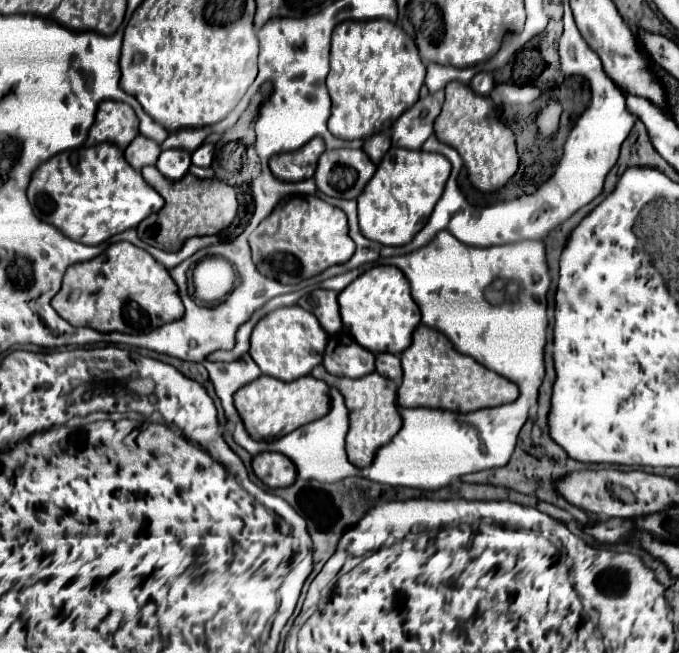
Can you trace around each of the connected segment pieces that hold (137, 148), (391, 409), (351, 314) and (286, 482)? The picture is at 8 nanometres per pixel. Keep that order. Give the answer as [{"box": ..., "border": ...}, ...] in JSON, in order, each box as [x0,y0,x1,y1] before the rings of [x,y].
[{"box":[125,136,161,170],"border":[[[137,136],[125,150],[125,160],[135,168],[141,170],[143,166],[153,166],[161,154],[161,146],[151,138]]]},{"box":[311,364,401,468],"border":[[[321,364],[315,366],[311,374],[315,378],[323,380],[329,386],[335,386],[343,394],[345,404],[351,410],[349,412],[349,434],[347,434],[347,456],[349,456],[349,462],[355,464],[357,468],[371,466],[377,450],[381,446],[385,446],[401,428],[401,416],[399,416],[399,410],[395,406],[395,392],[397,392],[395,382],[389,380],[389,378],[379,376],[377,372],[367,374],[363,378],[357,378],[357,380],[337,378],[337,376],[331,376],[325,370],[325,366],[321,366]]]},{"box":[339,266,421,354],"border":[[[373,266],[355,278],[343,292],[339,292],[339,310],[343,328],[365,346],[369,352],[401,354],[409,342],[413,330],[421,324],[421,312],[411,298],[409,282],[395,266]]]},{"box":[253,452,297,488],"border":[[[261,452],[253,458],[255,476],[271,488],[287,488],[297,480],[297,468],[289,458],[277,452]]]}]

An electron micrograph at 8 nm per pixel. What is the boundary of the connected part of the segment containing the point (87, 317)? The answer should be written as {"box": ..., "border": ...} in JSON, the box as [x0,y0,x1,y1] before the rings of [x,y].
{"box":[51,242,183,334],"border":[[[115,242],[93,260],[71,264],[65,272],[59,294],[51,300],[51,306],[71,326],[89,326],[99,332],[123,332],[123,334],[145,334],[155,330],[157,326],[163,326],[183,316],[183,304],[177,286],[169,276],[169,270],[161,266],[149,252],[141,250],[131,242]]]}

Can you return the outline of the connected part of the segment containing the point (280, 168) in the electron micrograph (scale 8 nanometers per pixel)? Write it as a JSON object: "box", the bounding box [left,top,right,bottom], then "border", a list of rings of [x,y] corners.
{"box":[269,138,325,182],"border":[[[321,138],[309,140],[303,148],[287,154],[277,154],[269,160],[269,168],[275,178],[285,182],[307,180],[315,174],[317,160],[325,152],[325,144]]]}

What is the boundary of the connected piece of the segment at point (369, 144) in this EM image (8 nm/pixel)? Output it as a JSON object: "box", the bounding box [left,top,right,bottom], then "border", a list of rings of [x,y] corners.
{"box":[363,134,391,162],"border":[[[375,134],[373,138],[367,138],[365,140],[365,146],[363,150],[369,154],[369,158],[373,158],[373,162],[381,162],[381,158],[385,156],[385,152],[389,150],[391,146],[391,138],[387,134]]]}

